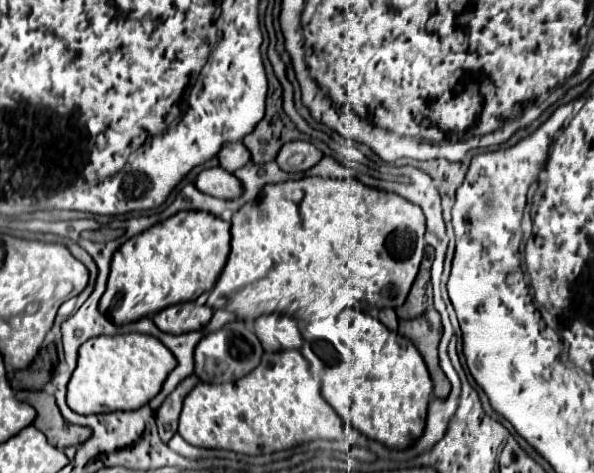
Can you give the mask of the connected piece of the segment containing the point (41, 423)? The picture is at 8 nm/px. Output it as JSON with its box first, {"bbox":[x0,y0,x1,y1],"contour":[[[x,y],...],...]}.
{"bbox":[16,391,92,449],"contour":[[[18,391],[16,397],[18,397],[18,401],[24,401],[32,407],[44,405],[36,411],[36,419],[32,425],[46,435],[50,445],[54,445],[58,449],[66,449],[70,445],[84,443],[92,435],[92,431],[88,427],[66,423],[62,419],[62,415],[56,411],[56,401],[52,395],[48,395],[44,391]]]}

